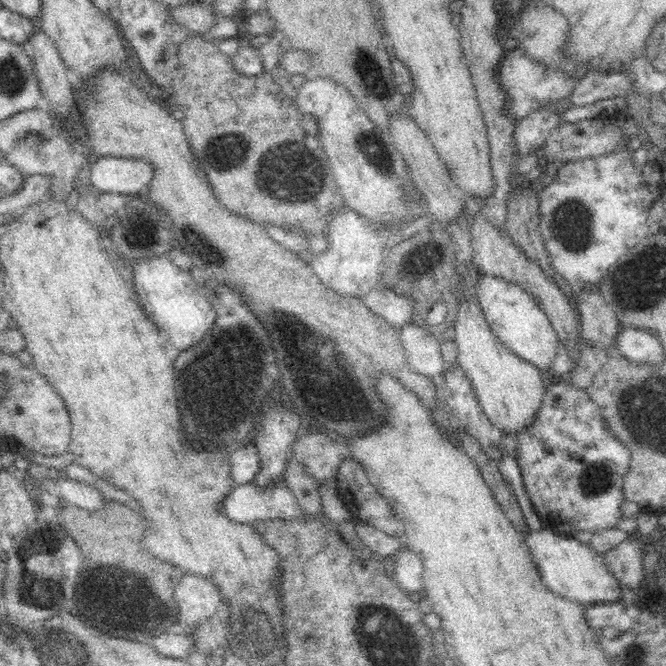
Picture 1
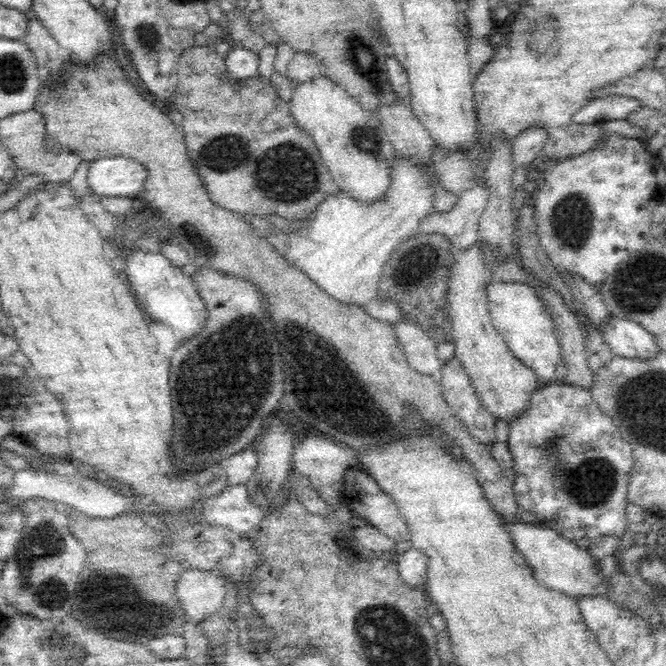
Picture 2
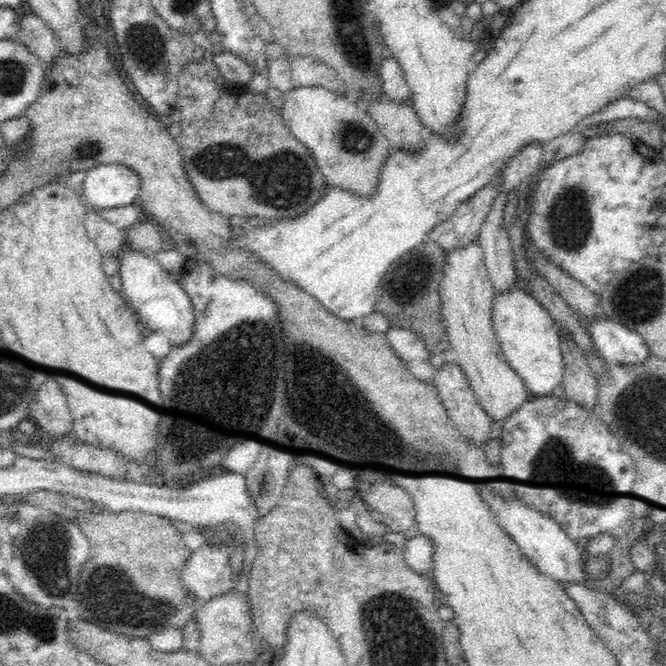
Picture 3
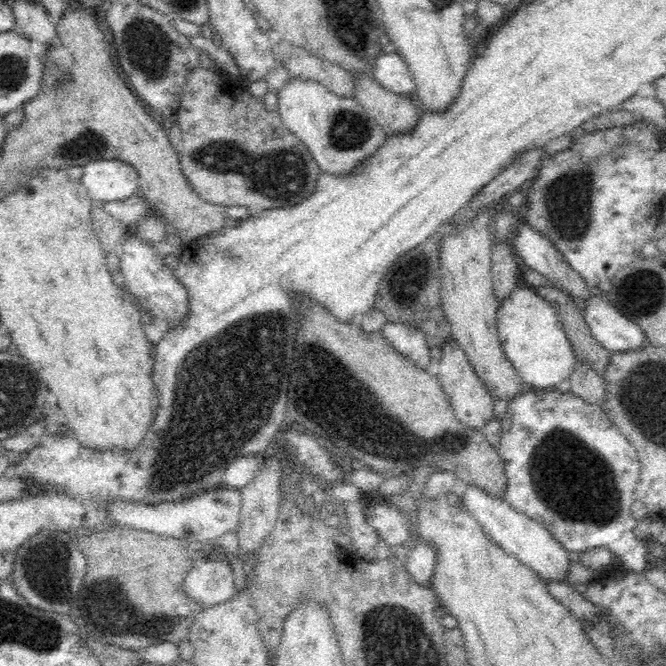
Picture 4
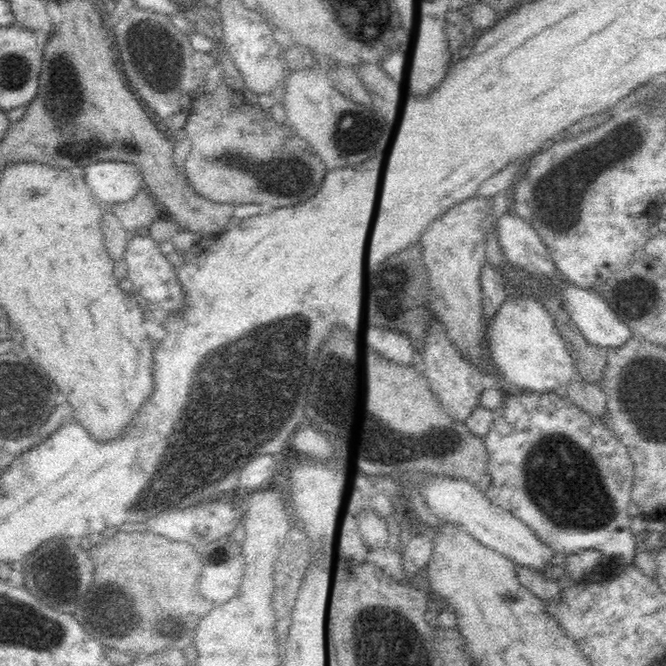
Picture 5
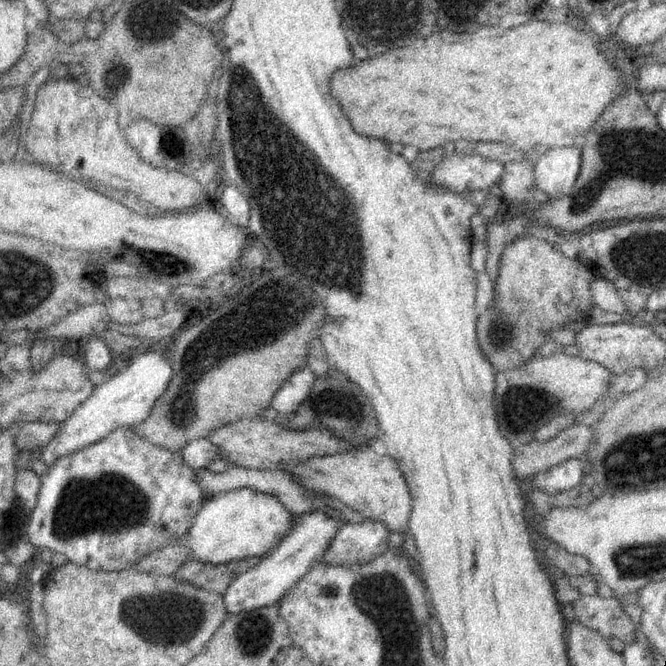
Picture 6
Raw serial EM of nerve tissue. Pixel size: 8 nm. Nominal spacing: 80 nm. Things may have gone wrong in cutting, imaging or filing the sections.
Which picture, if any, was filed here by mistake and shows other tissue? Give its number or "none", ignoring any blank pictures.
none

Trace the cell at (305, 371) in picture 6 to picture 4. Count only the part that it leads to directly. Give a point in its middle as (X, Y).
(409, 341)

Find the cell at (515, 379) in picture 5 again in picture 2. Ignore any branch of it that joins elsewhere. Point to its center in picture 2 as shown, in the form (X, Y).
(524, 323)

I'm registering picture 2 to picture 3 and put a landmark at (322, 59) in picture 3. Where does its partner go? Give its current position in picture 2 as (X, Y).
(323, 55)

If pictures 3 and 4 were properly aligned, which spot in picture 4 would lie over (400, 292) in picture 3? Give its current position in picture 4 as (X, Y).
(402, 284)

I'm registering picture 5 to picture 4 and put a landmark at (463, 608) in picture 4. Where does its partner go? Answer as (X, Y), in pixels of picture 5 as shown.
(453, 607)

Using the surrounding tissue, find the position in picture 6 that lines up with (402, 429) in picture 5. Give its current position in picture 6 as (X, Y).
(211, 380)

